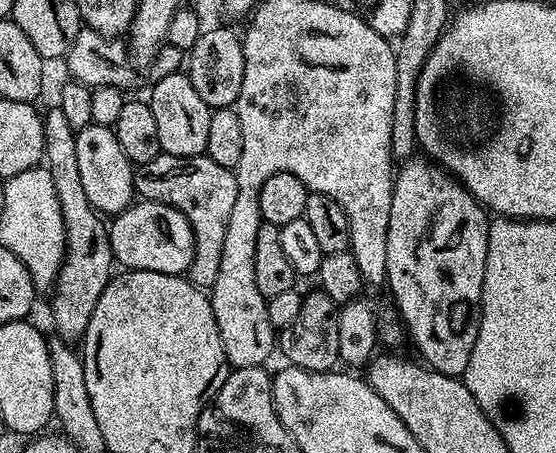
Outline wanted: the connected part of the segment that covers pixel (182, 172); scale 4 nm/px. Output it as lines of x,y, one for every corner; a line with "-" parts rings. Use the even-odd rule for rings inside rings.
161,153
155,160
134,169
133,188
142,199
174,206
183,212
183,216
187,216
187,224
191,224
191,232
195,236
195,256
189,265
187,277
195,286
213,286
223,257
227,220
235,204
236,173
204,156
180,158

